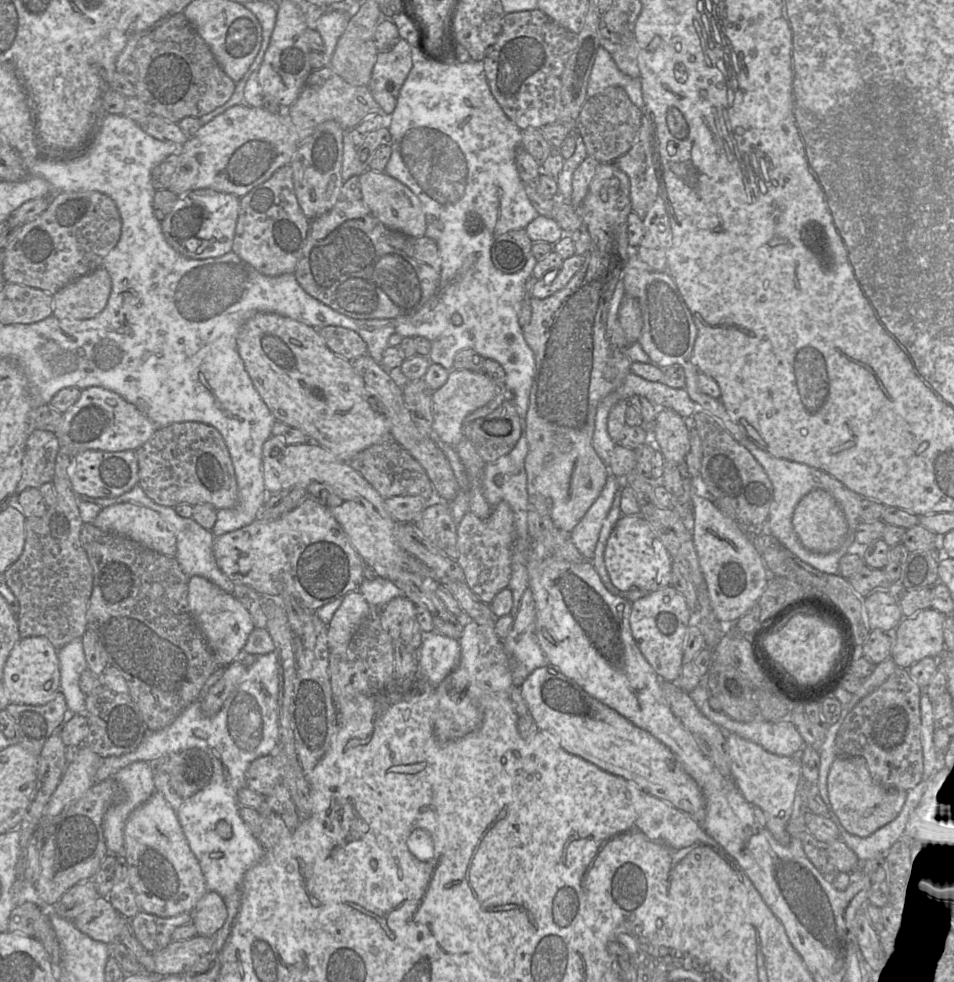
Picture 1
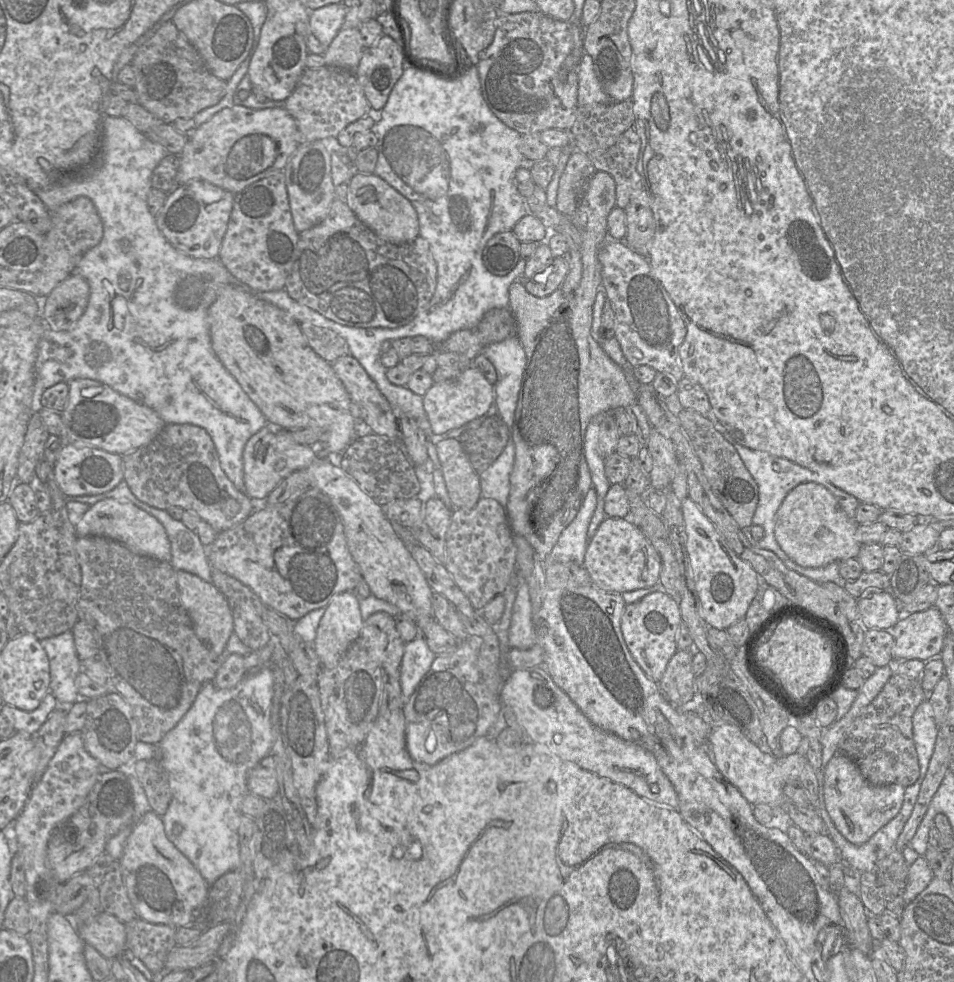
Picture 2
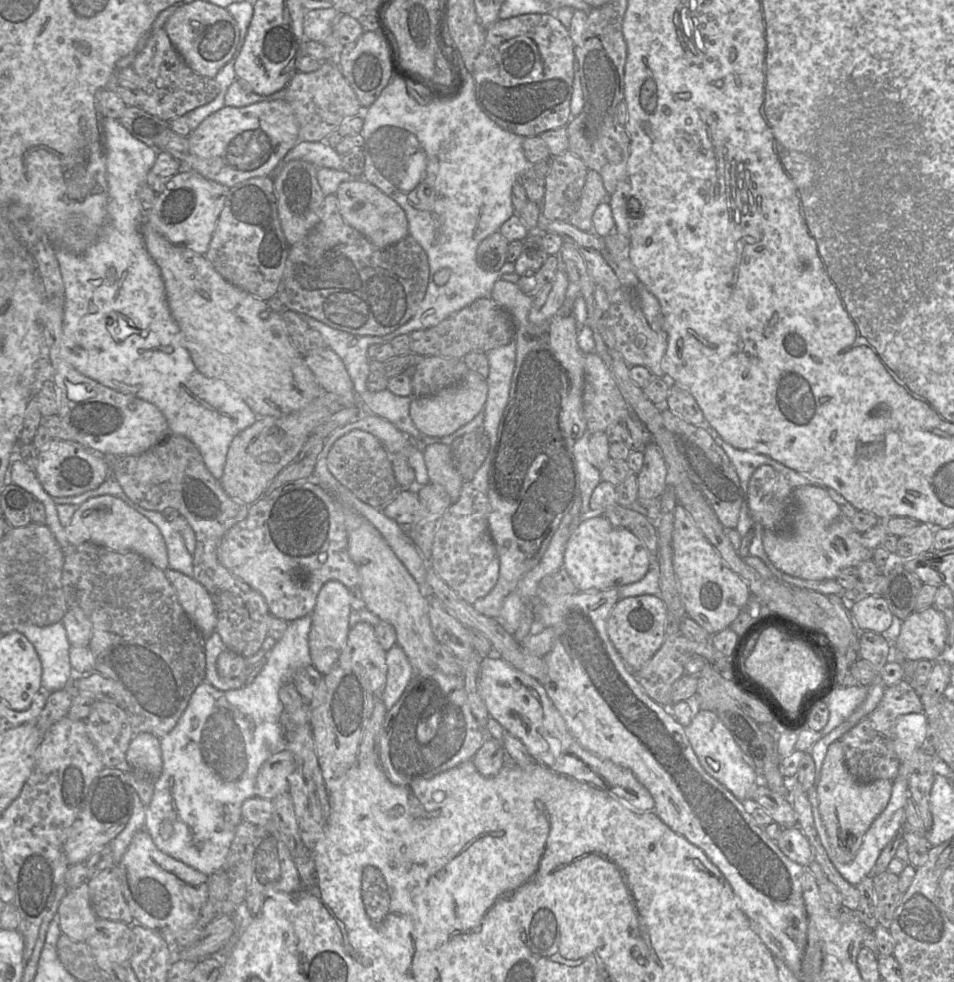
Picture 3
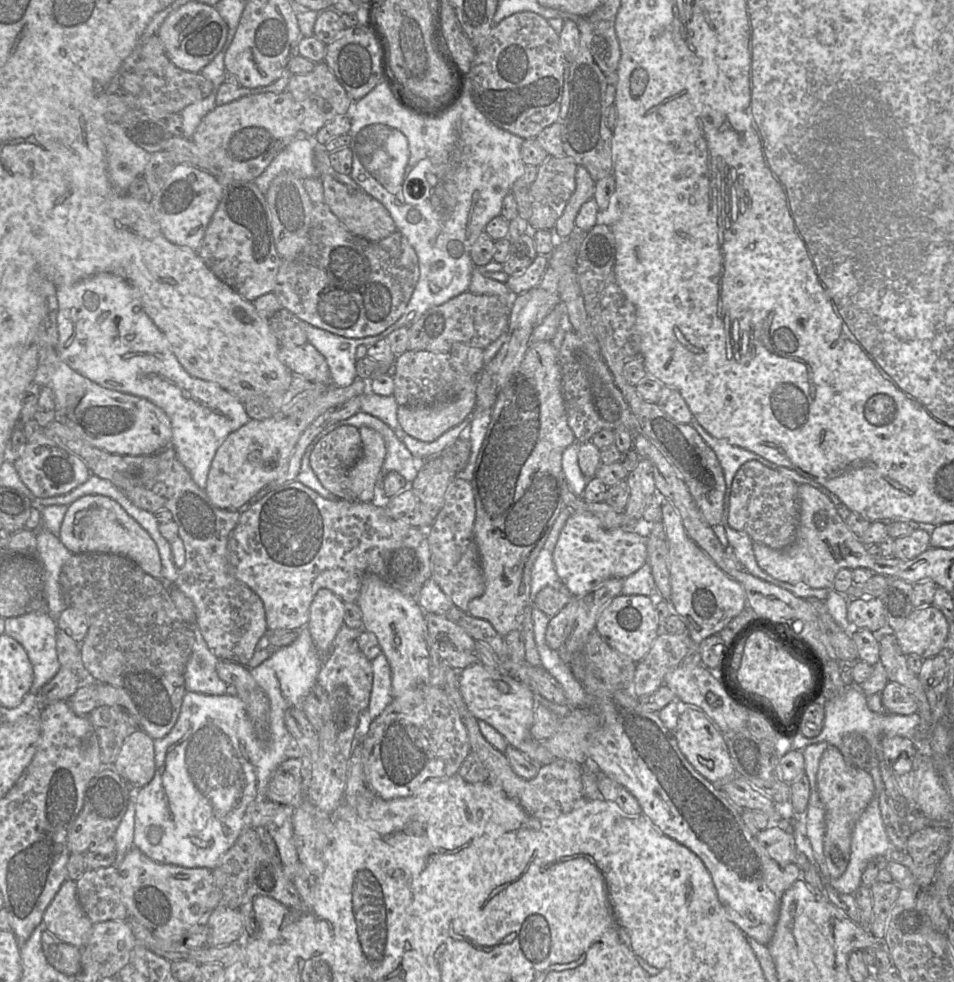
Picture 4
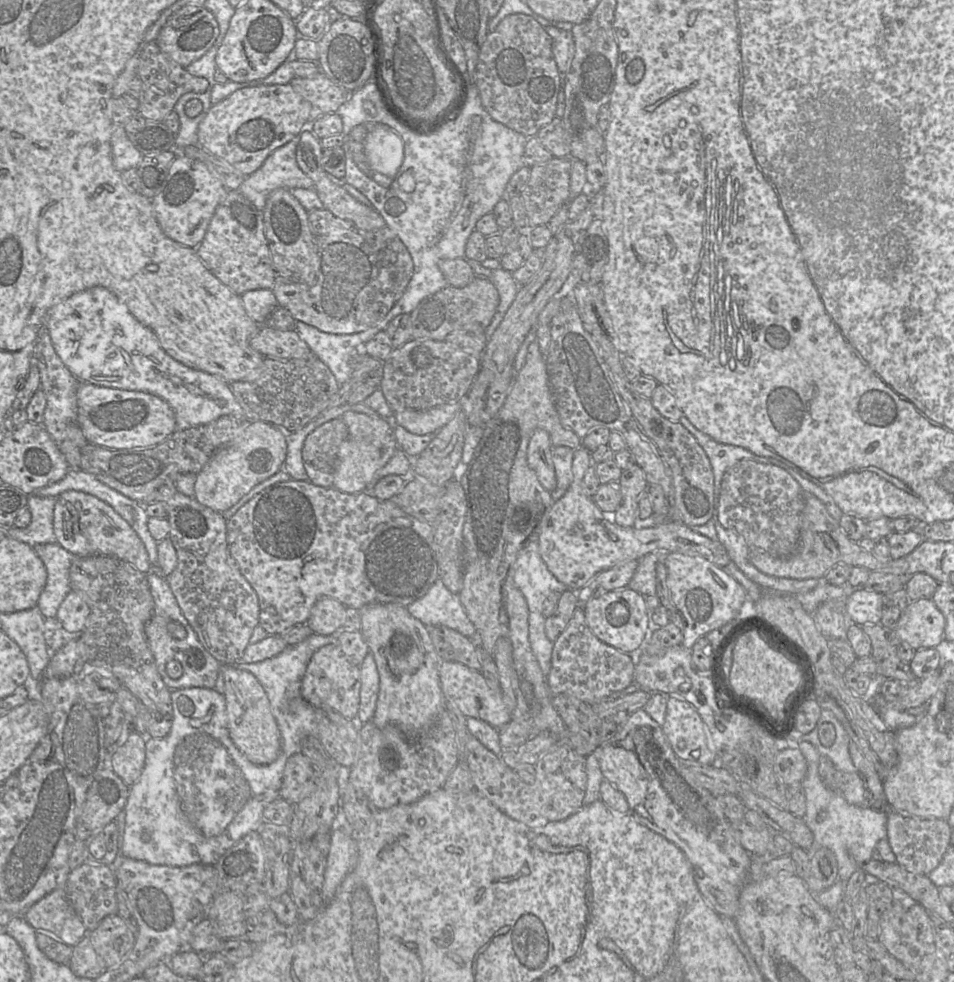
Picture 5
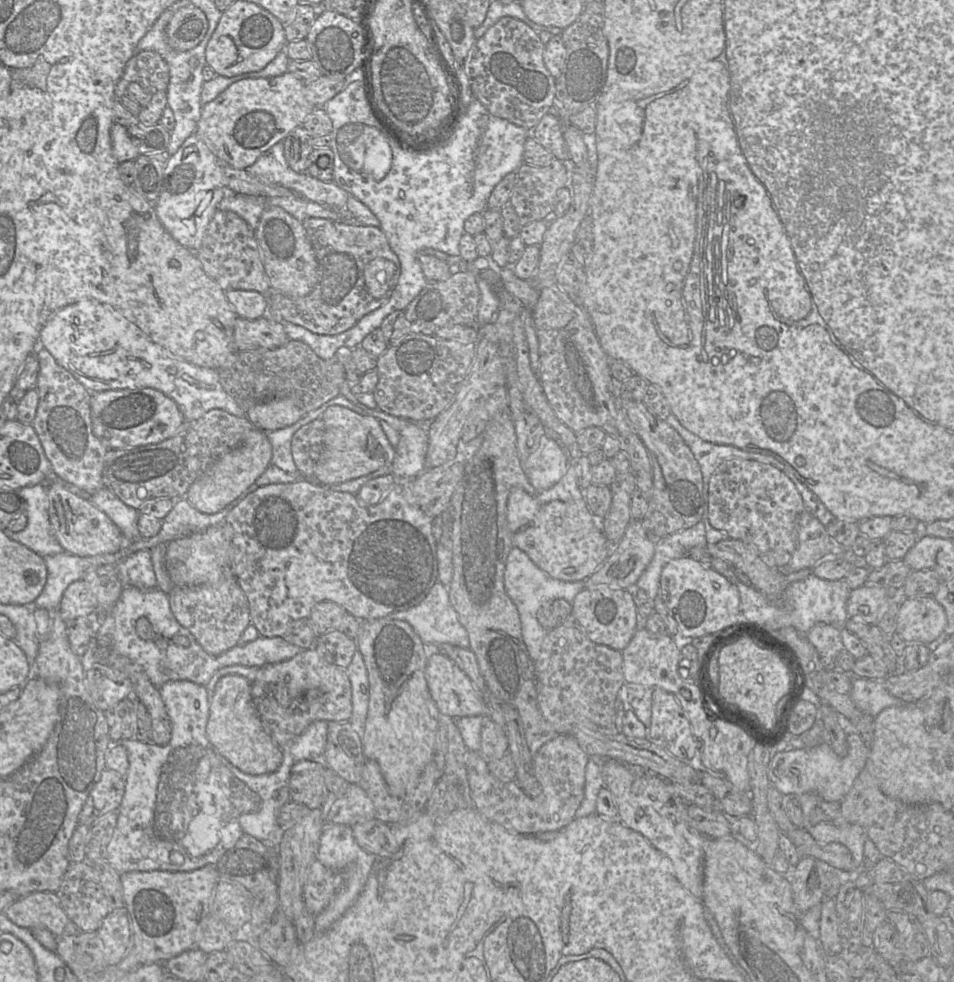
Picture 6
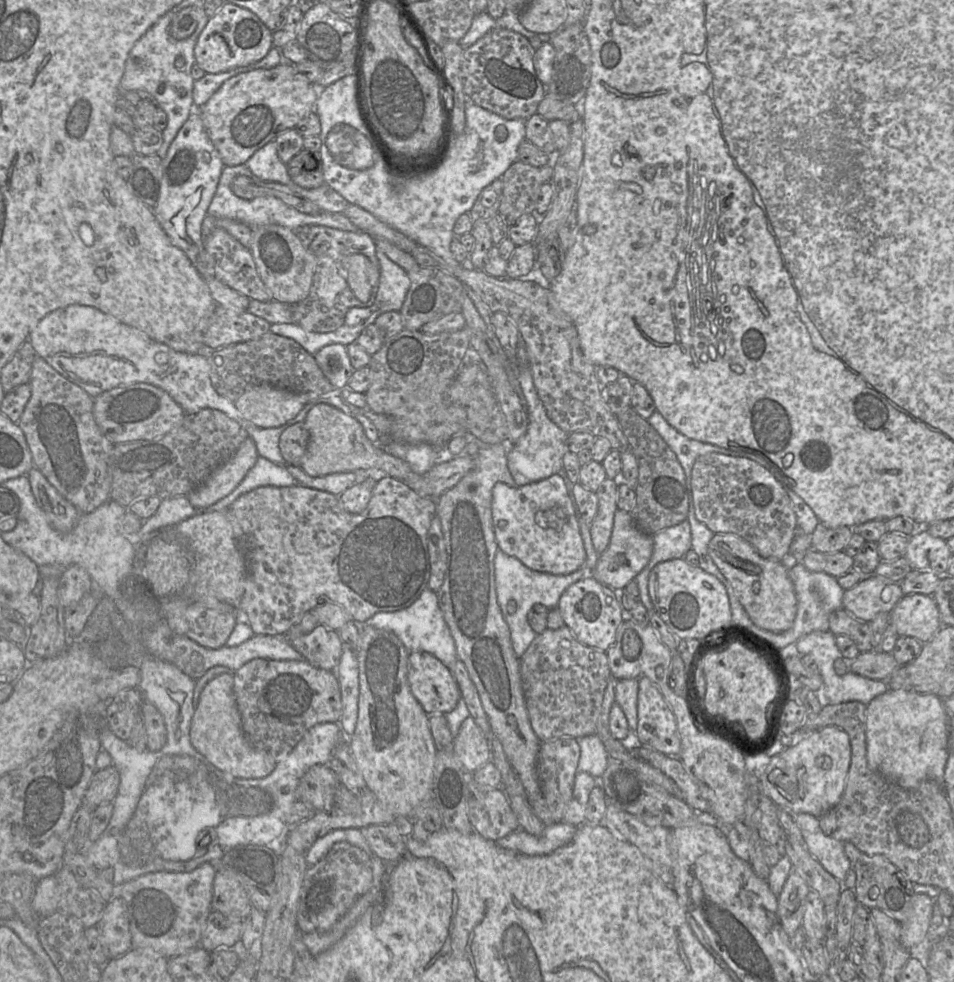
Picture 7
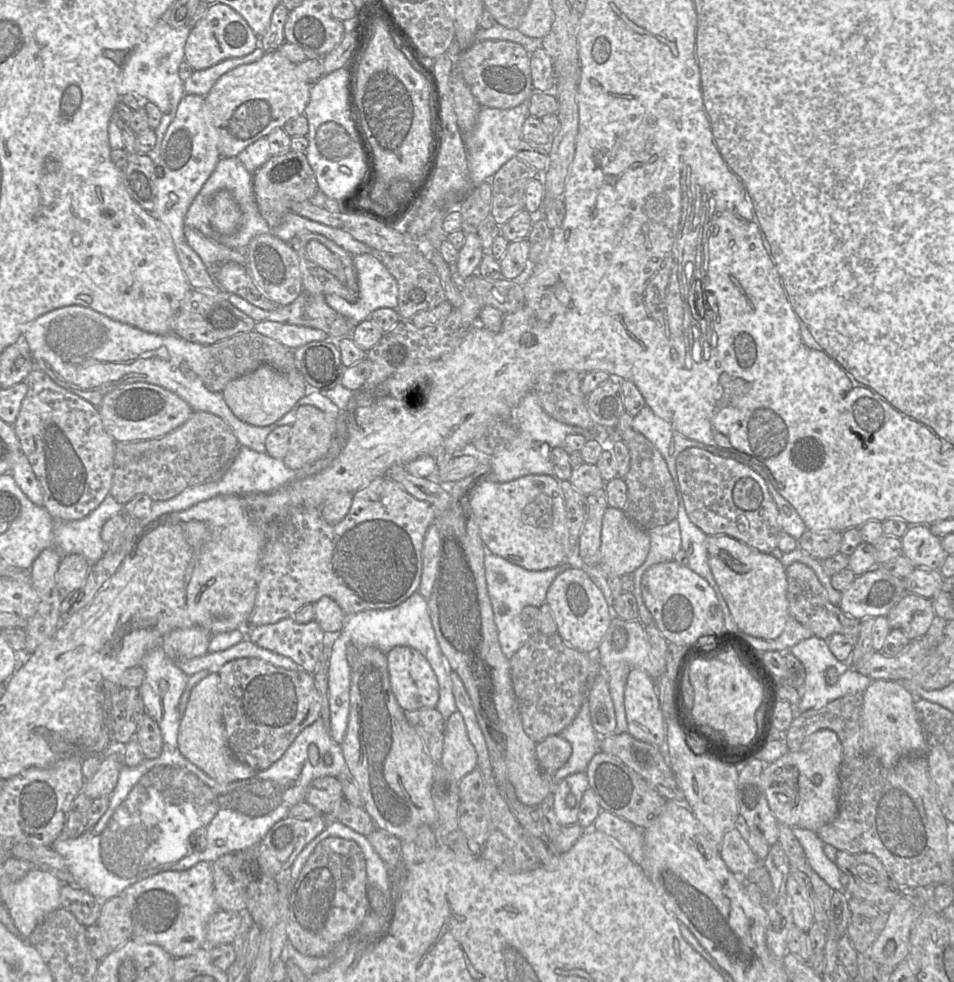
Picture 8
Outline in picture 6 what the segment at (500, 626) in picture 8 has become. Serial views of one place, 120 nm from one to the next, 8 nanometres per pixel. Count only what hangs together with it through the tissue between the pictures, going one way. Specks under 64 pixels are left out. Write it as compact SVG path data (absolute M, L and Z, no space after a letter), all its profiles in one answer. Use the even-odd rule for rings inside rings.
M513 547L509 552L504 571L504 588L506 594L517 607L523 641L533 662L538 659L542 643L547 634L547 631L545 631L537 619L539 608L545 602L553 602L557 599L564 599L572 603L576 595L584 589L584 585L585 581L565 582L552 578L538 568L528 555L518 548Z

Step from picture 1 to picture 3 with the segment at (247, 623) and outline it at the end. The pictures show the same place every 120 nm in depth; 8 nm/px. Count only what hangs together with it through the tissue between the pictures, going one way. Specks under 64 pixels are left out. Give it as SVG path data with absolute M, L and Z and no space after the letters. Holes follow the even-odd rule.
M167 568L164 571L173 586L182 609L203 637L215 632L217 617L207 590L195 579Z

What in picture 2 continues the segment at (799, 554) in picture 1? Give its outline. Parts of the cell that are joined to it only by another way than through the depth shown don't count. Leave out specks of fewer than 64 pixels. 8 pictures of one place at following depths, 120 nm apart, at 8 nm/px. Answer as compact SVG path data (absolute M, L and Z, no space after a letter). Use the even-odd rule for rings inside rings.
M720 423L715 424L716 429L719 430L725 436L725 438L734 446L738 455L742 459L744 465L746 466L746 468L748 469L748 471L757 483L759 490L759 500L752 518L752 525L761 525L764 529L764 536L756 544L756 547L767 549L774 552L786 565L787 568L811 580L814 580L816 582L832 582L844 587L846 581L844 581L843 578L840 576L839 562L832 562L820 568L808 568L796 564L787 556L787 554L781 549L775 538L775 516L782 501L787 496L787 494L793 488L804 482L818 483L824 486L826 489L828 489L832 493L832 495L837 499L842 510L846 513L847 517L850 520L855 520L856 510L860 504L860 501L853 495L836 487L824 476L820 475L815 471L798 465L787 458L779 457L764 451L753 450L739 444L725 432L725 428Z

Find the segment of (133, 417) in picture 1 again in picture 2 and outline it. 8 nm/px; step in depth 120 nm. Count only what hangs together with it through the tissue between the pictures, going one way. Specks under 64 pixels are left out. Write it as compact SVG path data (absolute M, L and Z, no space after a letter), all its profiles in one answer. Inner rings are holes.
M78 378L68 382L68 400L61 412L63 445L98 448L124 456L151 443L166 426L151 408L96 380Z

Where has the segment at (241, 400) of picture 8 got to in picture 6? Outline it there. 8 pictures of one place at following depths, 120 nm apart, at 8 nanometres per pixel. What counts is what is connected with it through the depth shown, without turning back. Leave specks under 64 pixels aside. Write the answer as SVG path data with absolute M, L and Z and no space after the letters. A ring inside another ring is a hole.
M278 398L253 405L245 415L254 427L274 431L295 424L302 417L302 410L291 399Z

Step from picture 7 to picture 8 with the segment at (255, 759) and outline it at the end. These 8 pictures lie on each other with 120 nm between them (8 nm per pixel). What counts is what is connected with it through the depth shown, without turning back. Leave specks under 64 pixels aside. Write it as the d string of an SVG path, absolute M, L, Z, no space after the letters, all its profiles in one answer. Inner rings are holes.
M218 673L209 674L191 690L181 716L178 749L182 756L220 784L244 780L256 775L255 770L236 759L228 745L219 695Z

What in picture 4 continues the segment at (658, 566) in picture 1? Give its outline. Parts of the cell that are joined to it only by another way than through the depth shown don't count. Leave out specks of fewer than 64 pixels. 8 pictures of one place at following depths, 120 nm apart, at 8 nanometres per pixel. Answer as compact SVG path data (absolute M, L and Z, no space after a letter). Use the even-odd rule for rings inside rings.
M573 513L561 530L553 551L553 564L558 580L575 597L581 597L604 581L625 579L647 561L647 537L622 529L607 529L594 516Z

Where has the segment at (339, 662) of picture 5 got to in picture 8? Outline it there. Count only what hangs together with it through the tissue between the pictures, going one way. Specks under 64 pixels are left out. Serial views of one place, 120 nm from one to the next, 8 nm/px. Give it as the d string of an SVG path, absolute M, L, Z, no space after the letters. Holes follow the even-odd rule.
M240 658L227 662L218 672L219 695L229 748L241 763L256 772L278 761L299 733L321 717L322 701L313 675L301 670L276 667L257 658Z

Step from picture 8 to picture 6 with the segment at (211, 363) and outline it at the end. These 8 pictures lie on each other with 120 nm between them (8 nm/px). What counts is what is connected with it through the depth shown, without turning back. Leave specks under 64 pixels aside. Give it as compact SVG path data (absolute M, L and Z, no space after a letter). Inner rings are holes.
M290 340L284 346L275 349L258 348L249 351L236 351L230 359L217 369L223 389L245 411L253 405L278 398L291 399L302 410L302 416L316 410L326 402L340 395L340 387L345 379L344 366L336 359L323 360L304 342Z

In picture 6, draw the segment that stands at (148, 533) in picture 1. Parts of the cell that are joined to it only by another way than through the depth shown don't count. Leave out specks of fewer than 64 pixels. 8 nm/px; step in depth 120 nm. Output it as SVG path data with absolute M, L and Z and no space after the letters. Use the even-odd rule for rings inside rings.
M54 483L46 488L48 516L53 534L65 552L88 557L121 551L125 537L119 527L89 500L81 498L62 485Z

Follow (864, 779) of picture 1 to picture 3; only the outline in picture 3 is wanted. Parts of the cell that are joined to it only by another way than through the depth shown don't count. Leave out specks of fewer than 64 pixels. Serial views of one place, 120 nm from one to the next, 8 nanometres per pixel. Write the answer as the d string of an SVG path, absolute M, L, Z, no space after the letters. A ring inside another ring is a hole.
M837 740L827 749L817 792L819 812L829 843L839 861L848 862L858 852L872 822L886 808L892 793L892 781L887 779L878 779L869 783L857 781L846 766L841 741Z

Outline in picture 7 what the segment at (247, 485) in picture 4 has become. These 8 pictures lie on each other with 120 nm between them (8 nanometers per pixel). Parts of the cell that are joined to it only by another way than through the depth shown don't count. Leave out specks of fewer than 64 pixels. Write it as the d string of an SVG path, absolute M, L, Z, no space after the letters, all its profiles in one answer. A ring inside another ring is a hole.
M248 437L230 459L218 466L203 484L186 495L190 503L198 509L205 509L229 495L254 466L258 457L259 454L254 441Z

